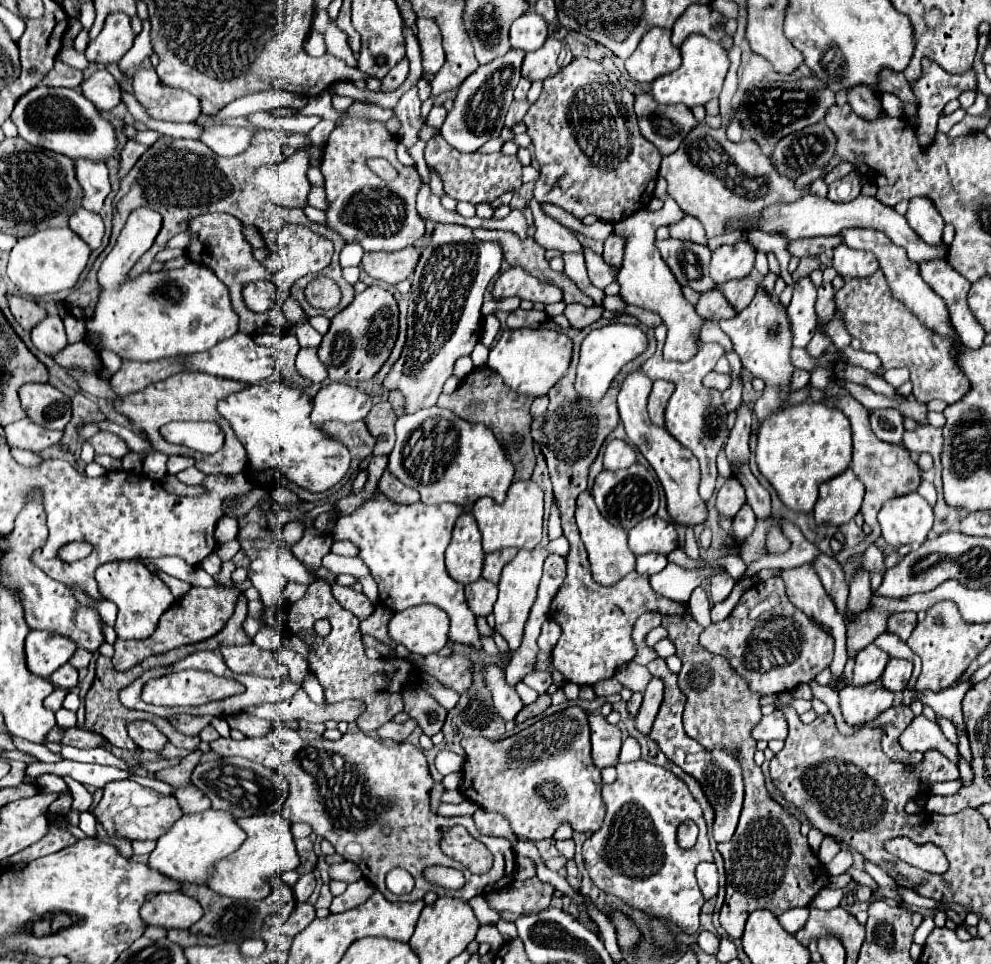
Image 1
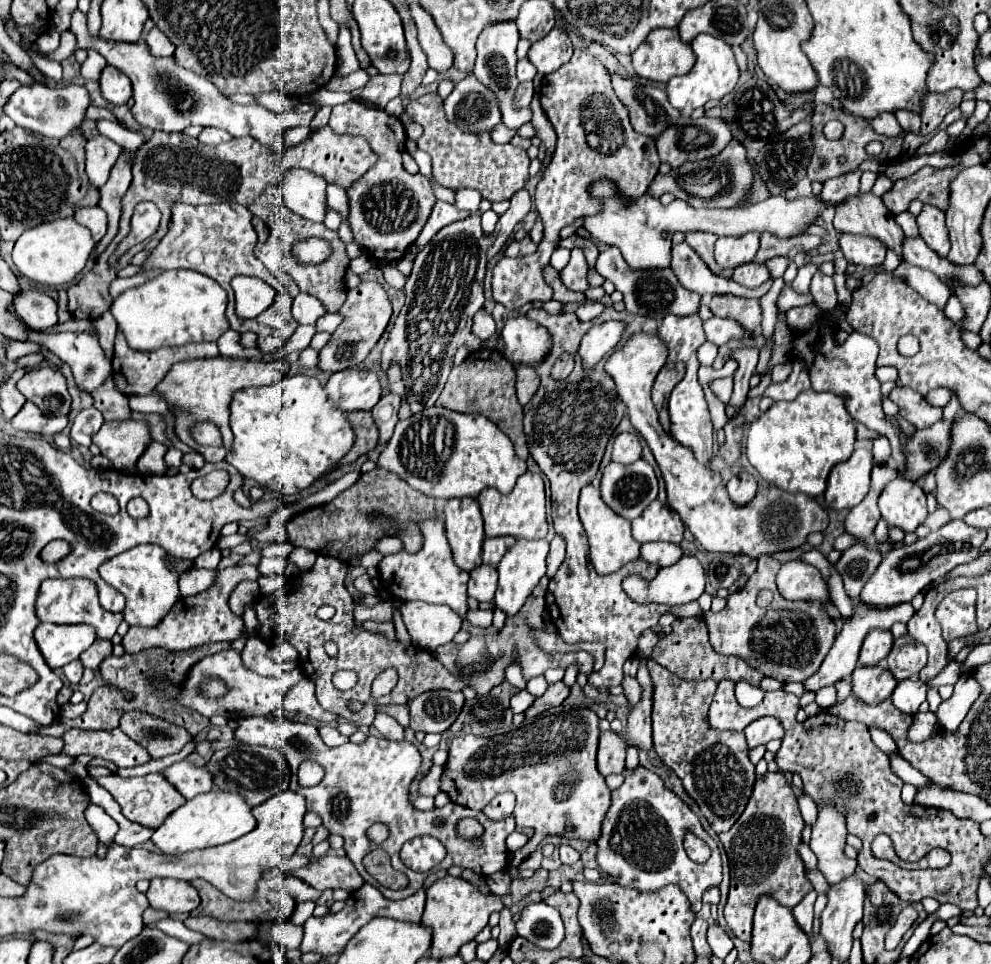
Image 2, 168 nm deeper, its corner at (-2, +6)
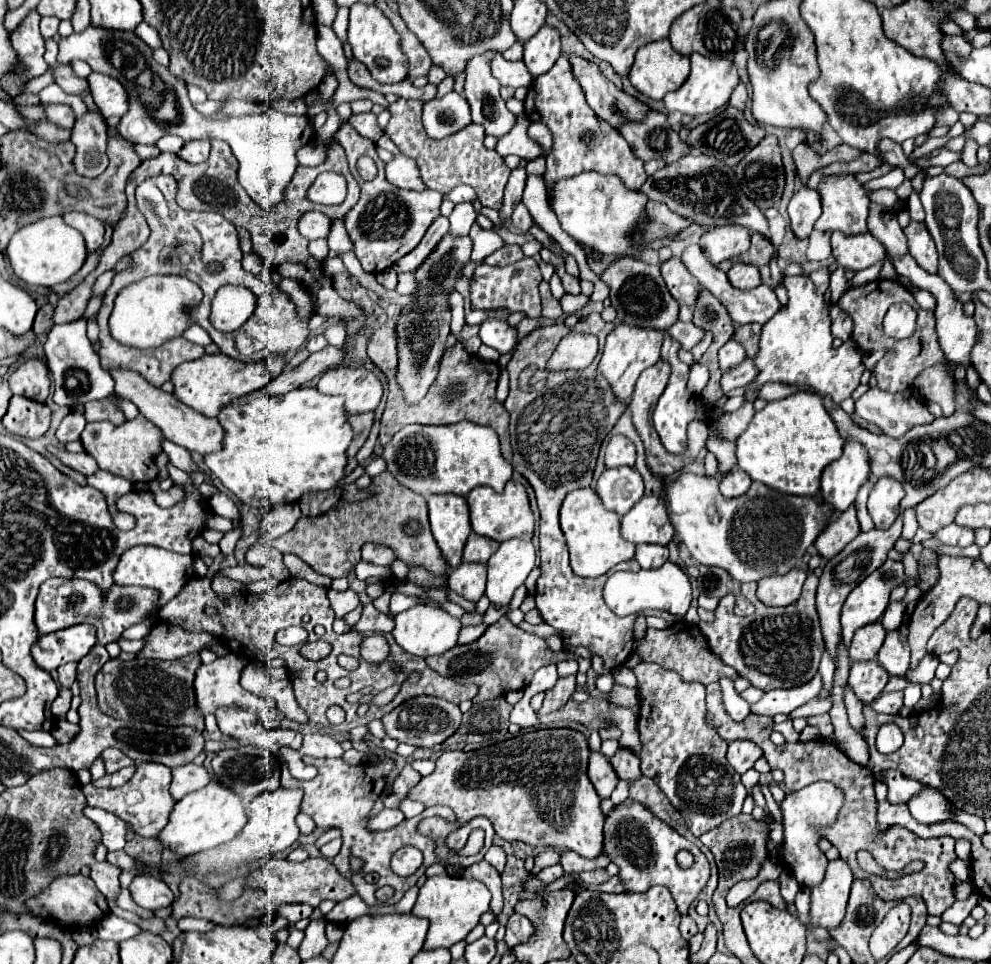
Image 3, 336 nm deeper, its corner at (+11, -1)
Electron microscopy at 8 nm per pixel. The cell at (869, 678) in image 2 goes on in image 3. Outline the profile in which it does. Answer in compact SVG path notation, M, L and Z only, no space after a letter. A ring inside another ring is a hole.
M864 660L864 662L854 662L850 666L848 684L862 702L870 704L882 694L888 678L890 674L876 660Z

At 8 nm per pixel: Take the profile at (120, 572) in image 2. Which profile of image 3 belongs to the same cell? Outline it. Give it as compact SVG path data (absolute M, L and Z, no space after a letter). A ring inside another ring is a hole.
M134 546L130 550L126 550L126 554L122 554L118 568L114 572L114 582L120 586L126 584L134 584L134 586L148 586L148 588L156 588L160 590L160 606L164 606L170 598L174 598L174 594L178 594L178 590L194 576L194 556L182 556L182 554L174 554L168 552L164 548L158 546Z

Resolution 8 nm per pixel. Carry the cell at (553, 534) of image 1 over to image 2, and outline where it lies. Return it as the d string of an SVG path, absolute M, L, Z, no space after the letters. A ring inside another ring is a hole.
M555 535L551 541L551 553L549 553L549 561L547 561L547 577L553 577L555 571L559 569L559 565L565 559L565 539L561 535Z

